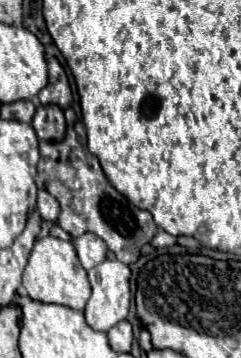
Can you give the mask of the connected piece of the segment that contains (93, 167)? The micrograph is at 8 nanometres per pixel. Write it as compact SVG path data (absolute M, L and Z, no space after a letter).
M81 122L69 124L63 136L63 142L39 142L41 160L37 164L35 184L37 188L45 188L51 196L57 198L61 206L61 214L57 224L71 236L77 238L85 232L97 234L105 240L107 248L117 256L119 262L131 264L139 258L139 248L147 244L157 226L153 216L147 210L135 208L125 196L121 196L105 178L99 160L87 150L87 134Z

